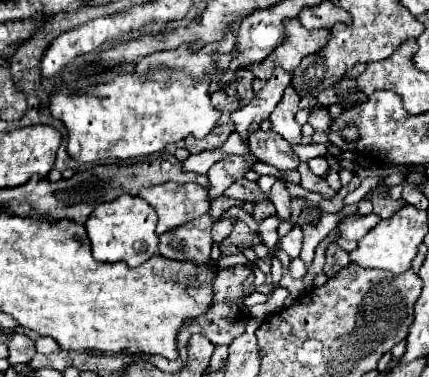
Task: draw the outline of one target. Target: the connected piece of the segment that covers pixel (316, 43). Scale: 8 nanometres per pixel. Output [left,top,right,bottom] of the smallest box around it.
[248,18,332,80]

